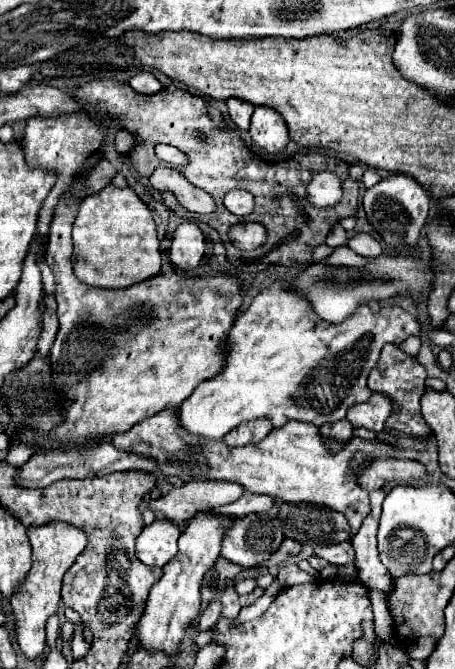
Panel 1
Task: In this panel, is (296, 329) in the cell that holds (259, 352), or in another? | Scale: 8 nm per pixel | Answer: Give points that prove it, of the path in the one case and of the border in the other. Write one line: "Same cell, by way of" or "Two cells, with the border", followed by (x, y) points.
Same cell, by way of (277, 344)

